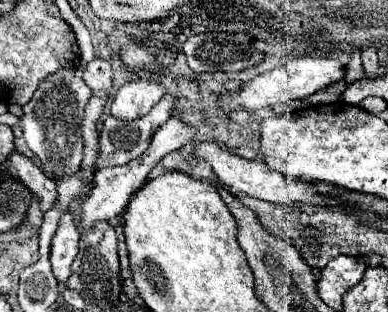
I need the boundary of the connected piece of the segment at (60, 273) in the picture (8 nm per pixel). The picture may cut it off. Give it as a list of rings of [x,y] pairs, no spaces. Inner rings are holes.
[[[70,212],[62,214],[50,248],[52,274],[60,284],[66,284],[70,278],[70,272],[72,272],[70,266],[78,254],[78,240],[80,240],[80,234],[72,222],[72,214]]]

